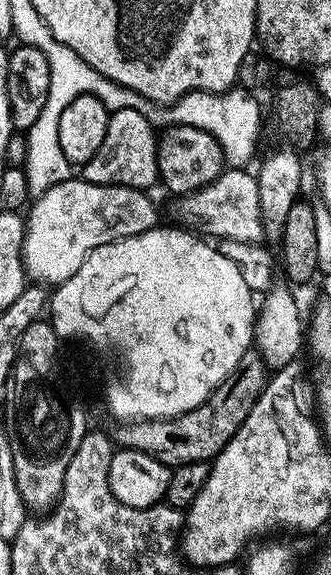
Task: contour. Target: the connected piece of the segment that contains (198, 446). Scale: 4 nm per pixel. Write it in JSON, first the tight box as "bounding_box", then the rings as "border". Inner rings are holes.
{"bounding_box":[114,349,268,468],"border":[[[249,349],[245,352],[245,356],[241,356],[241,360],[237,360],[237,368],[233,372],[229,372],[226,380],[197,408],[176,418],[154,418],[144,422],[128,422],[120,425],[120,430],[114,431],[114,441],[122,449],[145,452],[145,456],[153,456],[153,460],[161,460],[161,464],[172,468],[194,462],[210,463],[223,451],[225,444],[229,444],[229,440],[233,440],[233,436],[237,436],[237,428],[241,428],[241,424],[245,424],[245,416],[249,416],[249,412],[253,412],[253,404],[257,404],[261,392],[267,387],[268,377],[267,362],[257,349]]]}

